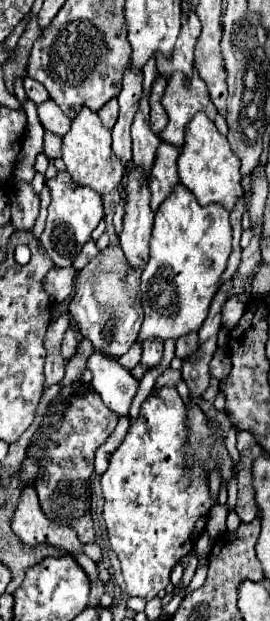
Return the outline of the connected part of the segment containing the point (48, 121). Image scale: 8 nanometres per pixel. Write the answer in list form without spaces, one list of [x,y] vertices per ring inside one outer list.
[[[52,99],[38,105],[38,119],[42,127],[54,135],[64,135],[70,127],[70,119],[60,111],[56,103],[52,103]]]

